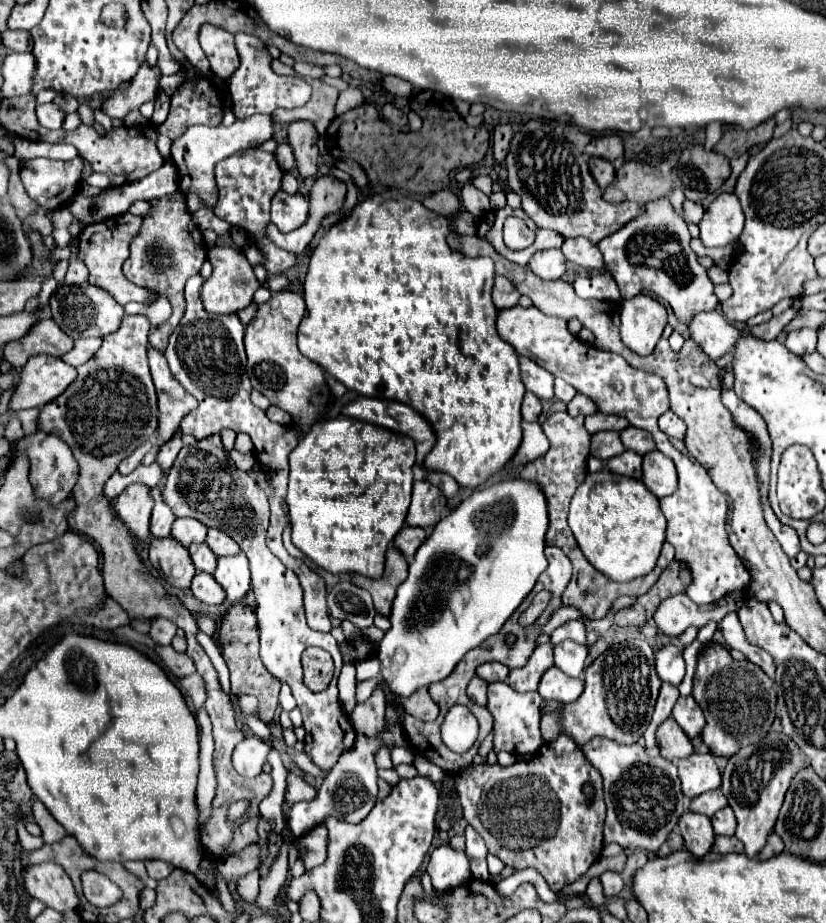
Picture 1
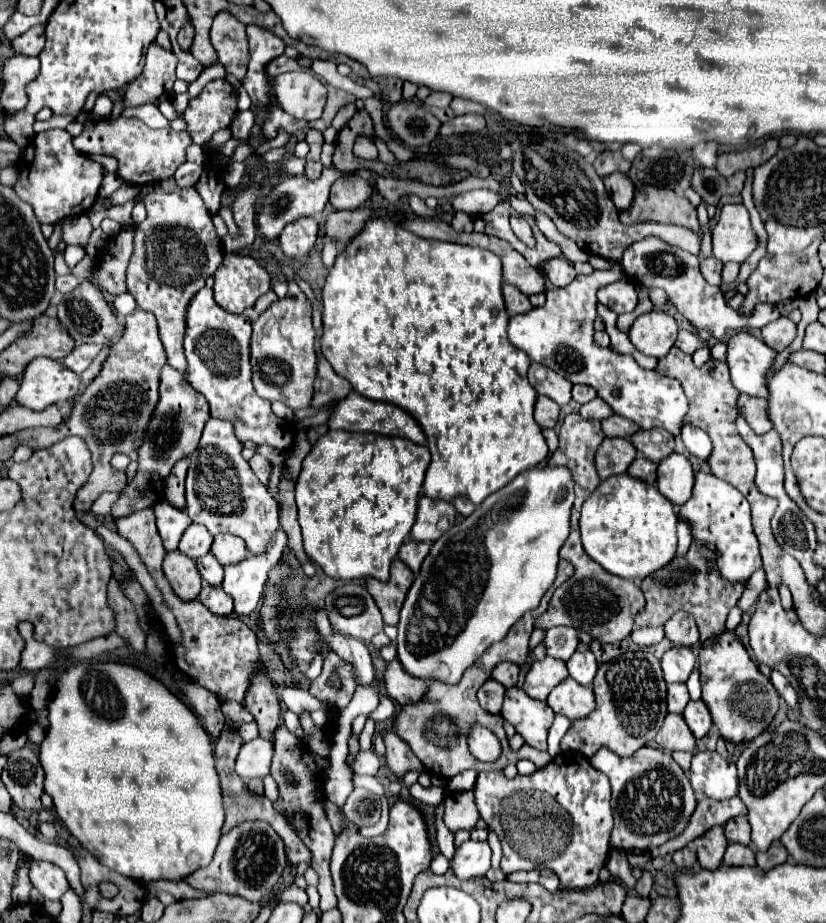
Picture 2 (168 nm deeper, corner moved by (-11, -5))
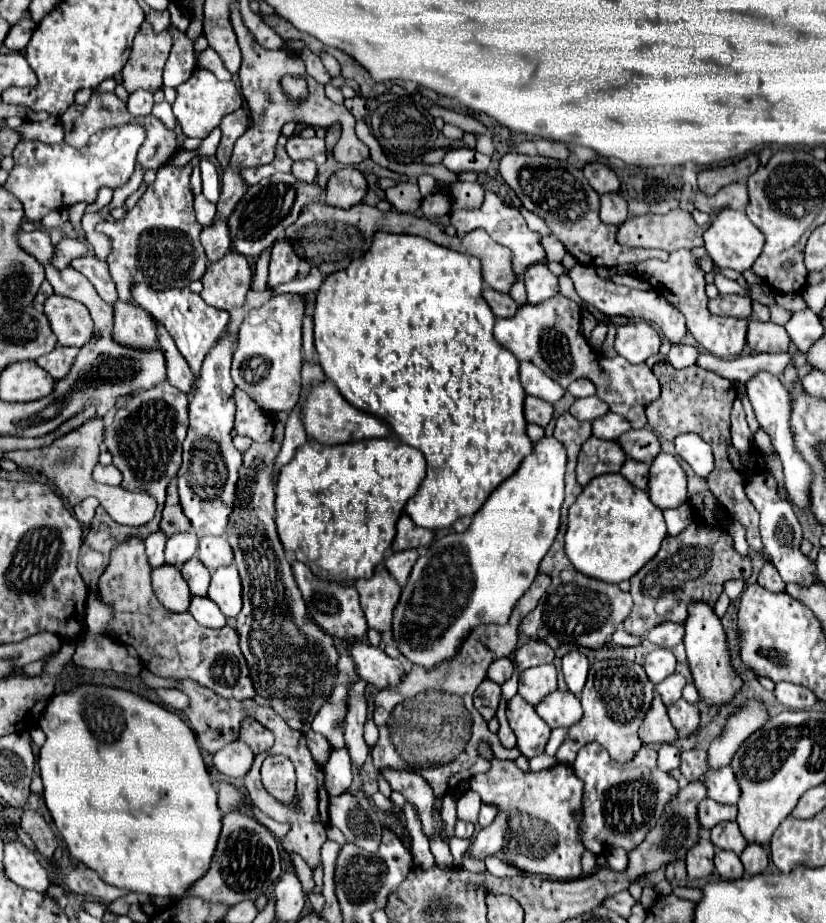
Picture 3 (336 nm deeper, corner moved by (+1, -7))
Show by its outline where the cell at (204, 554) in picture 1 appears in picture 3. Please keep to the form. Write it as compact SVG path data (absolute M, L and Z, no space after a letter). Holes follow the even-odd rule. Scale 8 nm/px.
M194 556L186 564L182 564L182 576L190 586L194 596L206 596L210 586L210 570Z

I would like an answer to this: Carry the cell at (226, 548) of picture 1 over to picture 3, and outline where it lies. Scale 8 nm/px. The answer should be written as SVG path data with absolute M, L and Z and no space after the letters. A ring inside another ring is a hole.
M204 536L200 538L198 558L210 570L232 564L232 548L222 536Z

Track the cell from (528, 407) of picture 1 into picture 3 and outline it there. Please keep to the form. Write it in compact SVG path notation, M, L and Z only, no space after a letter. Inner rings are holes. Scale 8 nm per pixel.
M526 396L526 402L524 402L524 416L530 424L538 424L542 428L548 426L550 418L552 418L552 404L550 402L544 402L540 398L534 398L534 396Z

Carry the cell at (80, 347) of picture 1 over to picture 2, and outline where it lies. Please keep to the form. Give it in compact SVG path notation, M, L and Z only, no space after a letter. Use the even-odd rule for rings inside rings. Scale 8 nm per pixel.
M78 344L62 362L66 368L70 368L76 374L82 374L90 362L94 360L94 356L102 350L102 346L90 346L90 344Z

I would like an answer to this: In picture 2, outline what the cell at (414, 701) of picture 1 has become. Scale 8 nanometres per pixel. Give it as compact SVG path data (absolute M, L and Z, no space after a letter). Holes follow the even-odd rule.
M392 660L386 664L384 686L386 686L388 696L396 700L398 704L414 704L424 696L428 684L426 680L416 678L408 674L406 670L402 670L400 660Z

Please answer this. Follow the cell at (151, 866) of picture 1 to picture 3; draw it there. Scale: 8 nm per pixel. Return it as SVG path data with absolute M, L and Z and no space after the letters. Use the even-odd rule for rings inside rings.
M232 812L222 818L222 832L212 866L200 880L196 880L194 886L186 890L186 898L198 896L208 902L234 906L242 900L256 900L260 894L266 894L280 874L280 846L276 844L274 834L248 812Z

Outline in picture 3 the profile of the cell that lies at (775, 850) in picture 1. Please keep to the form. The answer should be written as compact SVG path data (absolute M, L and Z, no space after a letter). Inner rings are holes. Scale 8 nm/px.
M748 844L740 854L746 874L760 874L768 868L768 852L760 844Z

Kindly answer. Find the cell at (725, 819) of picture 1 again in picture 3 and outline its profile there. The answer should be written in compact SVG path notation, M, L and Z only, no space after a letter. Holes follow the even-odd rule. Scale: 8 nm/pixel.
M720 822L710 830L710 840L716 848L722 850L732 850L736 854L740 854L746 848L746 840L738 830L736 822Z

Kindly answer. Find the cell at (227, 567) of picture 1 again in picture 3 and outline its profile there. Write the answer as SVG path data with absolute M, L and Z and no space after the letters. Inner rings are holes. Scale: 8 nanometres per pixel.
M234 564L222 566L212 572L208 598L218 604L226 618L236 618L242 610L242 584Z

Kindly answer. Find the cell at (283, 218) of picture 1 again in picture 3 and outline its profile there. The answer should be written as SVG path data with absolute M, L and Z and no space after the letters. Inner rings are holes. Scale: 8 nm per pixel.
M282 238L282 240L276 240L274 246L272 246L272 254L270 254L270 288L280 284L280 282L290 282L296 278L296 272L298 272L298 256L292 248L292 244Z

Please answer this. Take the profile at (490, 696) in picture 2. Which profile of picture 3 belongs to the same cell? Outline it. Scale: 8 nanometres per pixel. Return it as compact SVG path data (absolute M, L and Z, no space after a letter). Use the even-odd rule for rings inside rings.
M484 680L476 692L474 692L474 706L478 708L478 712L482 714L482 718L486 722L490 722L496 714L496 708L498 708L498 700L500 700L500 686L494 684L492 680Z

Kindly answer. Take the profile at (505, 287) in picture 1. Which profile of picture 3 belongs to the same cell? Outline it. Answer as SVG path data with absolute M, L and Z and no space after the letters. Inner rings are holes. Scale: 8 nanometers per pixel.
M484 288L482 296L488 302L488 306L492 308L492 312L494 312L496 318L510 318L518 310L518 304L508 294L494 292L494 288Z

